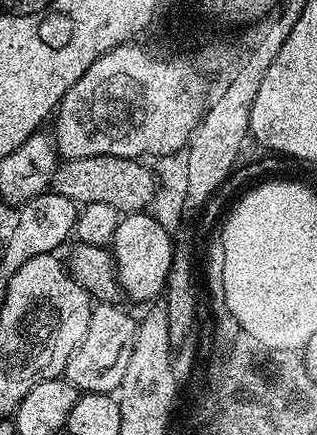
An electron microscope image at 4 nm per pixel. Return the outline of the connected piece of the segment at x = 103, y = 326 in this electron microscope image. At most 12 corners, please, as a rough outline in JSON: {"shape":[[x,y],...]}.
{"shape":[[115,303],[91,310],[63,377],[80,394],[118,390],[137,321]]}

